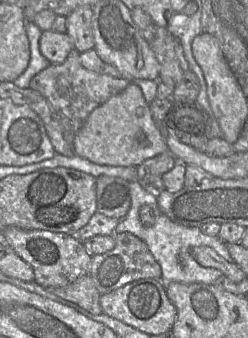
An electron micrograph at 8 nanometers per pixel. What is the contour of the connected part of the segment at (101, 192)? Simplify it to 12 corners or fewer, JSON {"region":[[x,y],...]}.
{"region":[[101,175],[96,212],[122,219],[131,205],[130,182]]}

